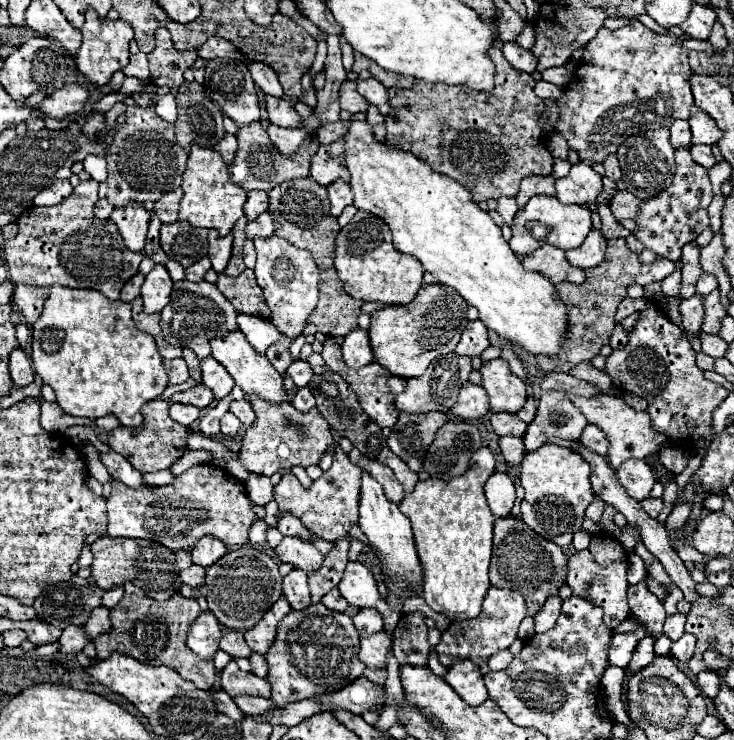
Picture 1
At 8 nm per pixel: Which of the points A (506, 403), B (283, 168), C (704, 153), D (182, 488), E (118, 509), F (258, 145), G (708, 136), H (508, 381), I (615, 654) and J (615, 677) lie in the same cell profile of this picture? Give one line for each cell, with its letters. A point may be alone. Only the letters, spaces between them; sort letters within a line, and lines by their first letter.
A H
B F
C
D E
G
I
J

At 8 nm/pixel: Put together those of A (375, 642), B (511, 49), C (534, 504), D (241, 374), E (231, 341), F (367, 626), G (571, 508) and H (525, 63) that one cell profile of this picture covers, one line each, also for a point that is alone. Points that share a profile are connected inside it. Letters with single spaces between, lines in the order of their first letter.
A
B H
C G
D E
F

